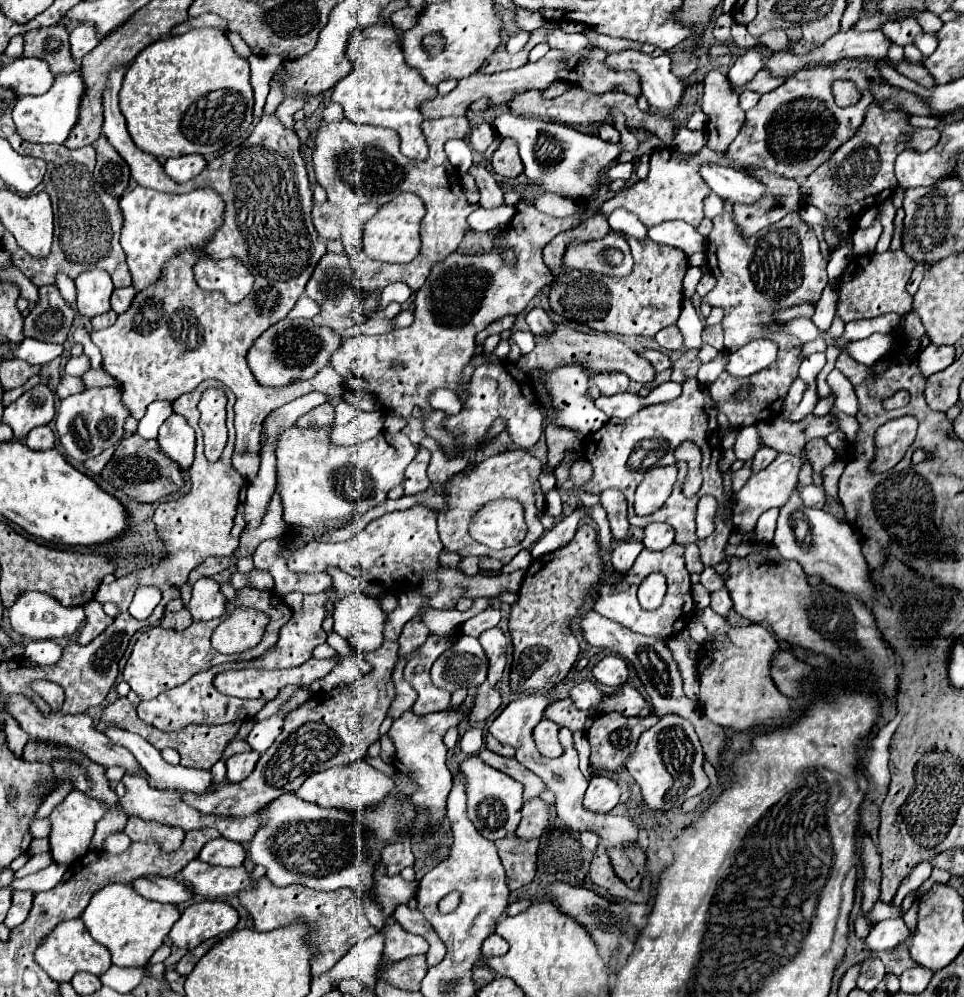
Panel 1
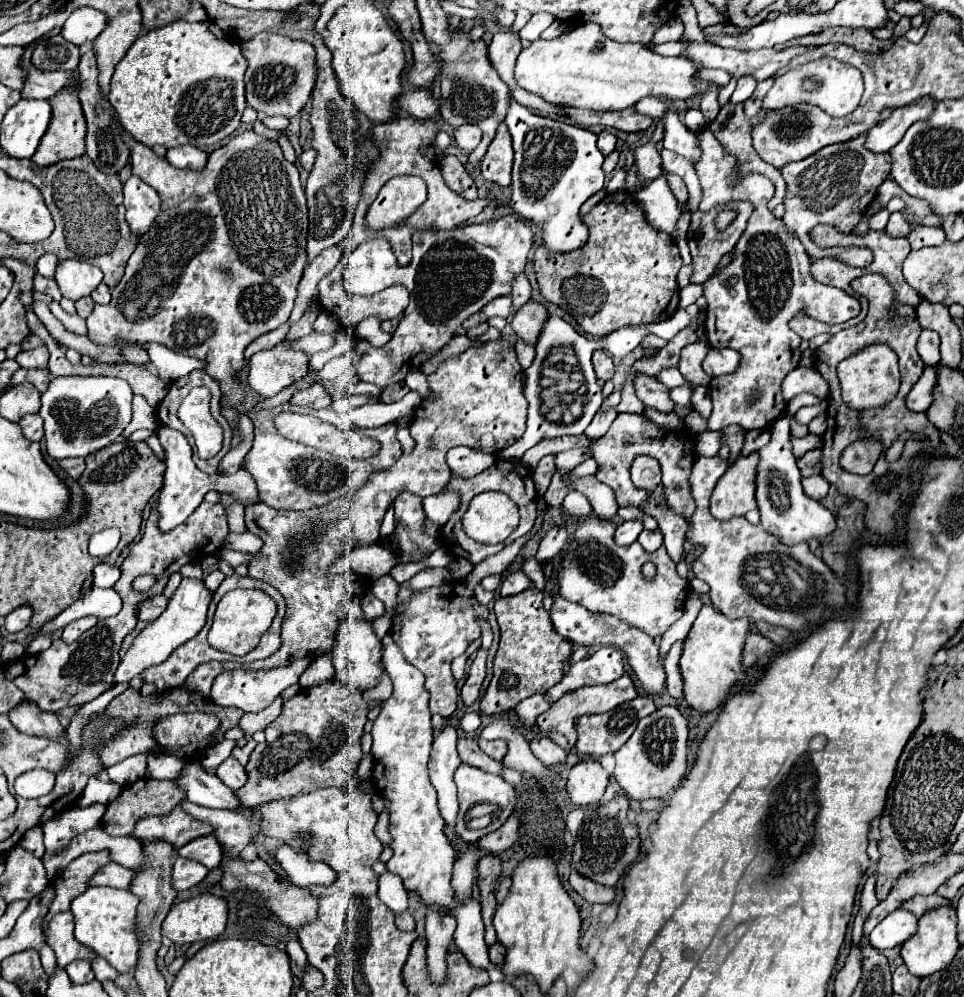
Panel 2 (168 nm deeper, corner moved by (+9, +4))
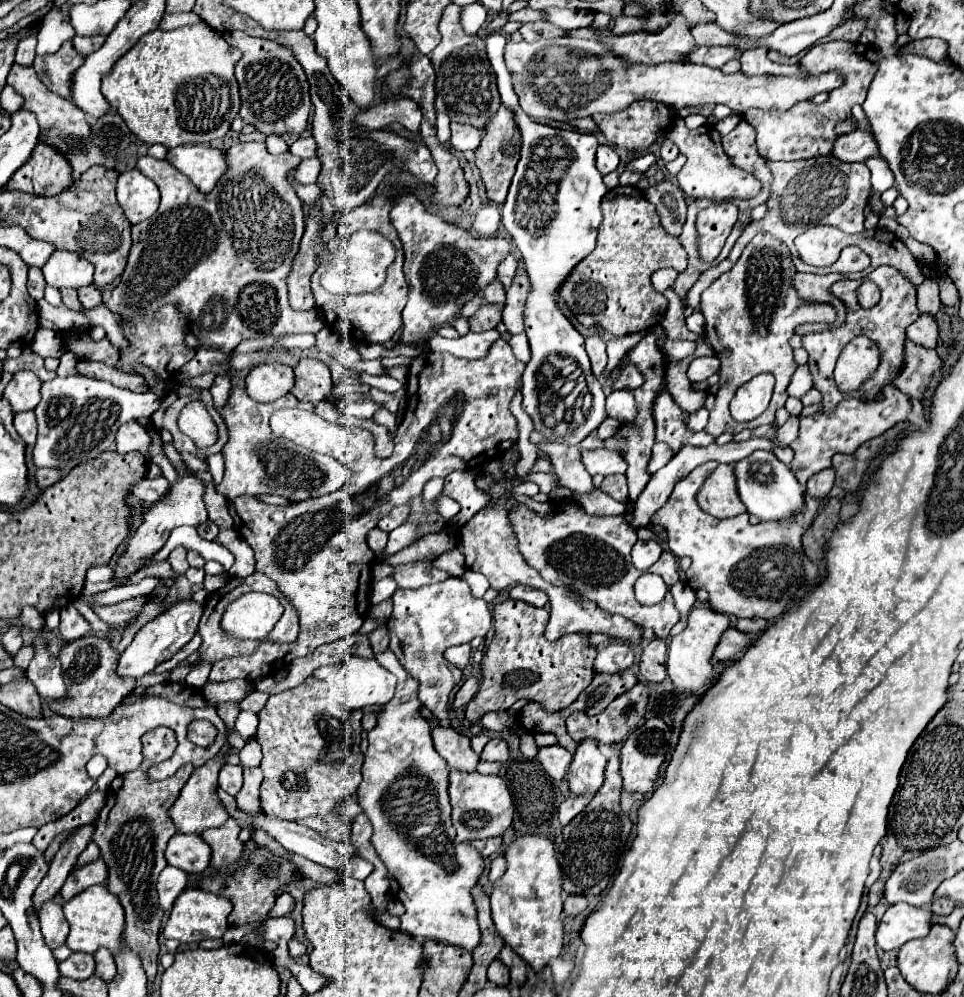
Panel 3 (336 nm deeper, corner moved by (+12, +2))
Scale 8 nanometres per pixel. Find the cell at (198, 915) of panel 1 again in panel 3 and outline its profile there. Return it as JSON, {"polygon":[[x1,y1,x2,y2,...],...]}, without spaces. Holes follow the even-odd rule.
{"polygon":[[186,889,174,901,174,907,170,911,168,923,162,933,166,939,176,939,180,943,198,943,202,939,218,939,228,929,226,917,230,911,232,911,232,903,228,899,214,893,206,893,202,889]]}

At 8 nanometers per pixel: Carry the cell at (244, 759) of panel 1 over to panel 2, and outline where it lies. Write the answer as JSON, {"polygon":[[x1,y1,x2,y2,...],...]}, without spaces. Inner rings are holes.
{"polygon":[[227,757,219,767,217,767,217,777,229,787,229,789,239,789,243,787,243,783,247,781,245,769,239,765,239,761,235,757]]}

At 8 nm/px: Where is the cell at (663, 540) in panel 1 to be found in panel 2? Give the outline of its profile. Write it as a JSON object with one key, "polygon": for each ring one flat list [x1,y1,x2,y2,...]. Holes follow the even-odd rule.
{"polygon":[[643,529,637,541,641,543,641,547,643,547,647,553,653,553,653,551,657,551,657,549,663,545,663,535,659,533,659,529,657,529,657,531,647,531,647,529]]}

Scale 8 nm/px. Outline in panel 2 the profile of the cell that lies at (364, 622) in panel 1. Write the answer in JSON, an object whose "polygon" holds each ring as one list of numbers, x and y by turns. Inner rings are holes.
{"polygon":[[343,619,339,625,339,633,335,639,333,647,333,665,335,665,335,679,347,685,351,691,367,691,375,685,379,685,381,675,385,673,383,665,383,651,381,651,381,641,375,637,373,627,367,619,353,621,353,619]]}

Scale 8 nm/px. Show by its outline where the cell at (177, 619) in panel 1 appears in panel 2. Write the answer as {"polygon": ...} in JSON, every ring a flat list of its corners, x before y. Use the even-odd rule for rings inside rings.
{"polygon":[[155,595,145,599,143,603,139,603,139,611,137,611,137,619,139,621,155,621,165,609,167,609,167,597,165,595]]}

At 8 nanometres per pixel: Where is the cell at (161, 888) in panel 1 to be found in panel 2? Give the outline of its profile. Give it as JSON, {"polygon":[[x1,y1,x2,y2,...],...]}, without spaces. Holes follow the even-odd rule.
{"polygon":[[107,863,107,867,99,869,93,879,89,879,89,885,107,885,115,889,129,889,133,879,133,871,127,867,121,867,117,863]]}

